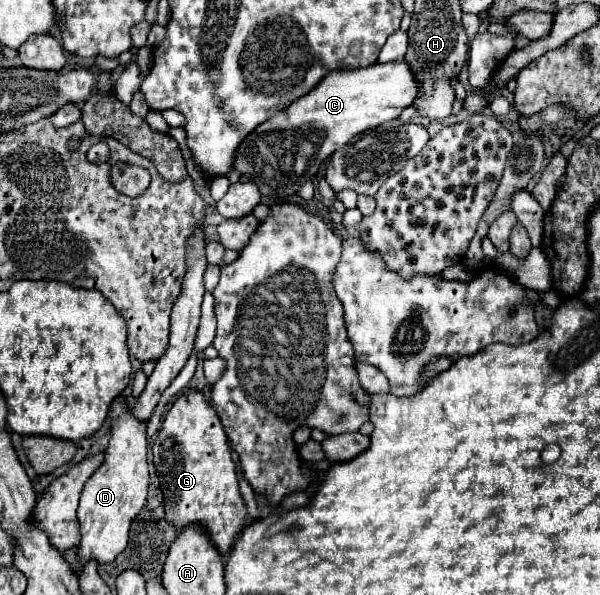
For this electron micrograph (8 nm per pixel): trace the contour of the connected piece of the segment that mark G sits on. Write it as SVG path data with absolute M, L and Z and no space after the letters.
M186 390L182 396L178 396L172 402L172 406L164 414L162 428L156 434L152 452L154 452L154 466L160 478L160 488L164 494L164 506L166 506L168 520L174 522L178 530L192 522L202 522L212 534L214 546L222 554L226 554L234 538L246 526L246 506L238 490L238 480L234 474L234 462L230 458L230 446L228 446L226 432L202 390Z

